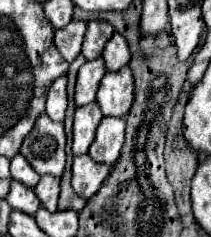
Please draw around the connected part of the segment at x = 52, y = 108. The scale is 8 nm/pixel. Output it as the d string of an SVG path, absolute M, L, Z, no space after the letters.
M66 75L56 79L52 87L48 89L48 99L46 99L46 113L52 121L64 121L68 97L66 97Z

